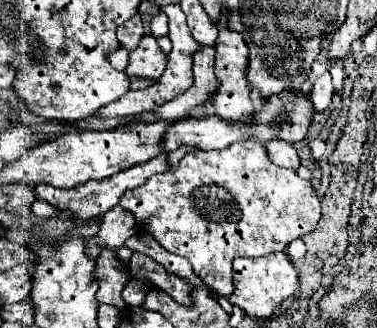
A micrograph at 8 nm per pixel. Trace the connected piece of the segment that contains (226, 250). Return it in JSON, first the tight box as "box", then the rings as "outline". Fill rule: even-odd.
{"box":[120,141,320,297],"outline":[[[240,141],[240,143],[232,143],[230,147],[222,149],[222,151],[190,151],[178,167],[166,171],[166,173],[158,173],[158,175],[152,175],[146,185],[142,187],[136,187],[136,189],[130,189],[122,195],[120,199],[120,205],[130,211],[136,219],[136,225],[138,229],[142,229],[144,233],[150,233],[166,251],[170,253],[176,253],[176,255],[182,255],[186,257],[192,267],[194,267],[194,273],[206,283],[210,285],[218,295],[224,295],[224,297],[230,297],[230,293],[234,293],[234,283],[232,283],[232,259],[236,255],[246,255],[246,257],[260,257],[260,255],[268,255],[272,251],[284,251],[288,247],[290,241],[310,233],[316,225],[318,225],[318,219],[320,219],[320,201],[316,197],[316,191],[312,187],[310,181],[304,181],[302,177],[298,177],[296,171],[292,169],[284,169],[284,167],[278,167],[274,165],[270,159],[268,159],[268,153],[266,153],[266,147],[256,143],[256,141]]]}

